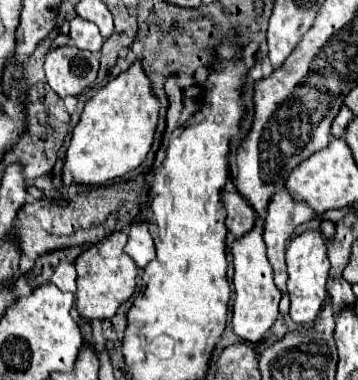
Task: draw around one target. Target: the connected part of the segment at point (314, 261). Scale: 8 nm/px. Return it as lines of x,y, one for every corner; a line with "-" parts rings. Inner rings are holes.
309,230
303,232
299,238
293,238
287,252
285,252
285,262
287,262
287,290
291,298
291,310
289,316
295,324
307,324
313,322
323,306
323,300
327,298
325,292
325,282
329,278
329,260
327,260
327,246
319,230

